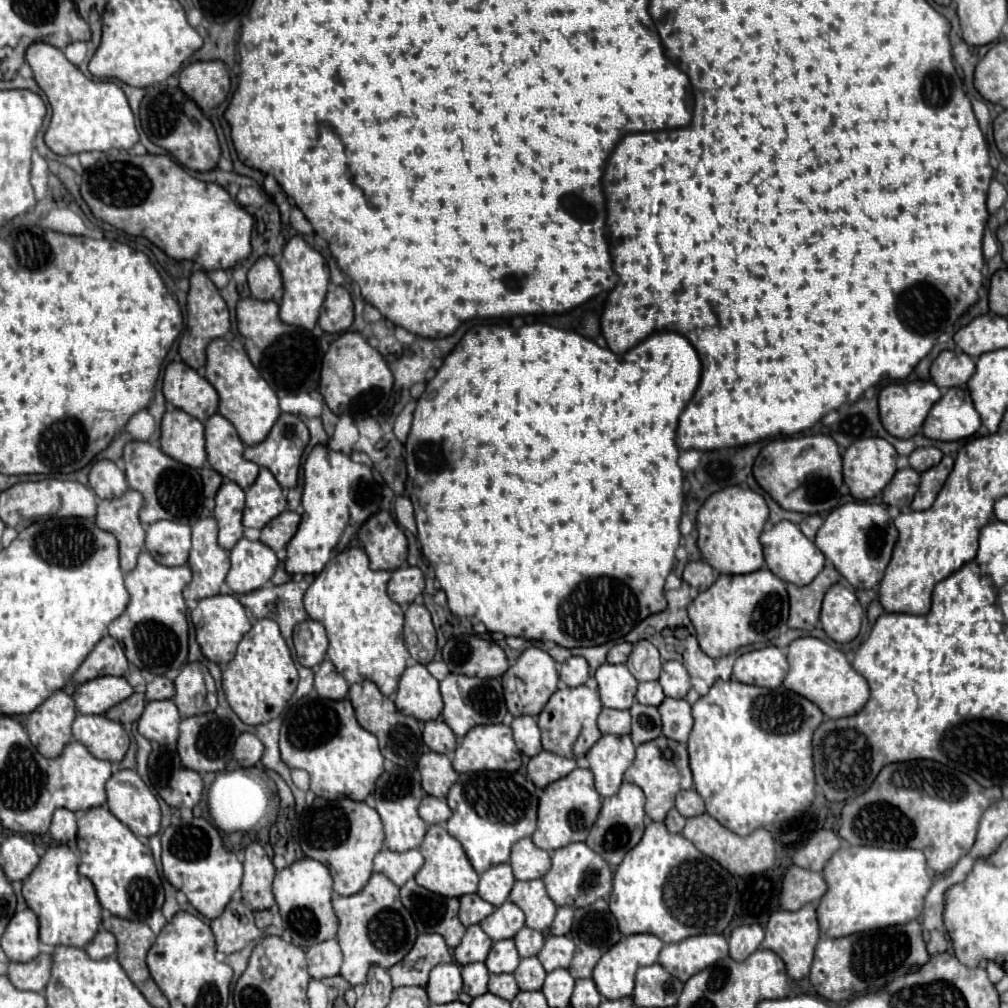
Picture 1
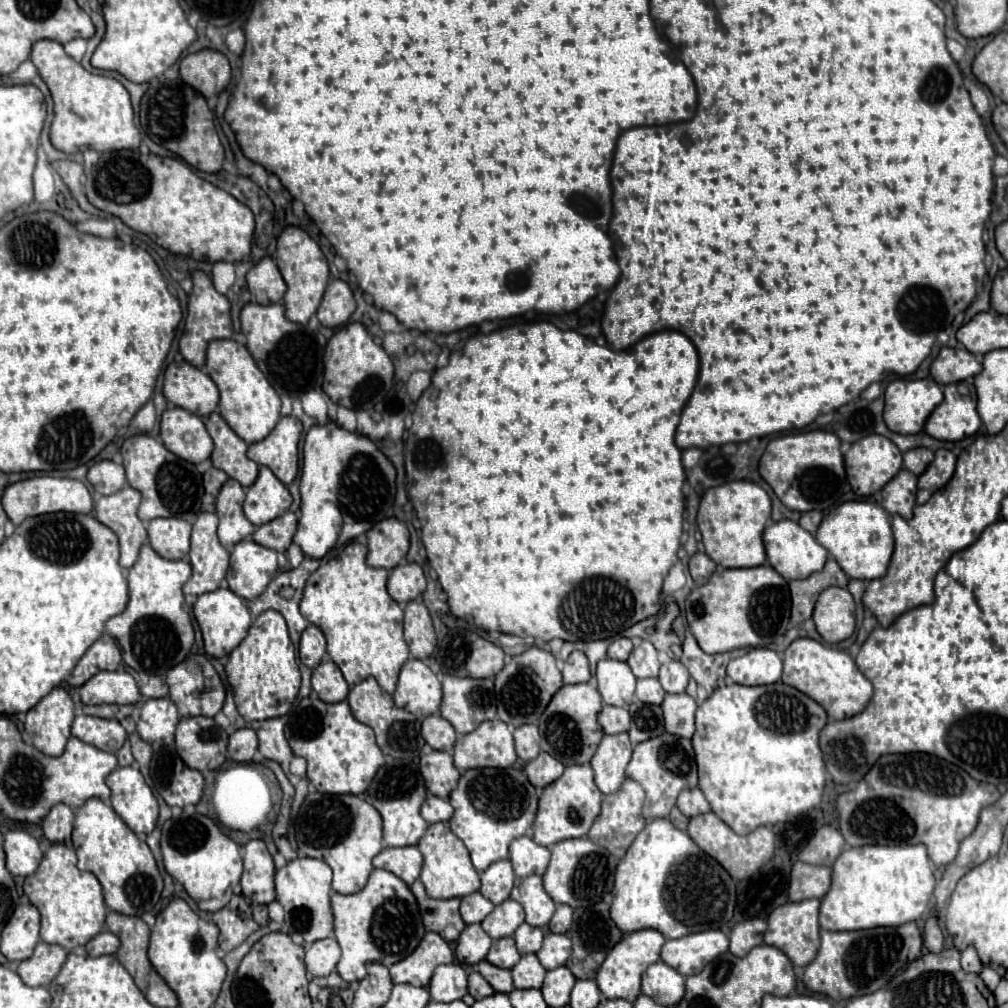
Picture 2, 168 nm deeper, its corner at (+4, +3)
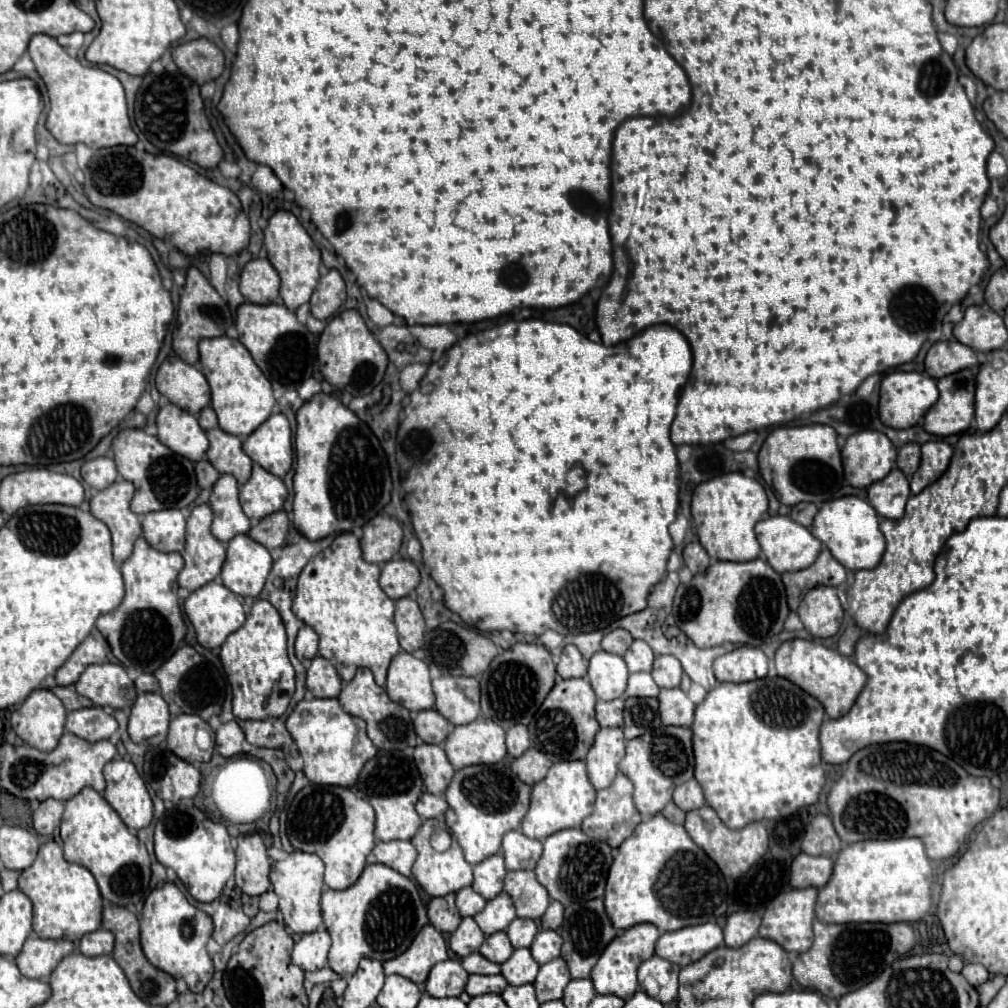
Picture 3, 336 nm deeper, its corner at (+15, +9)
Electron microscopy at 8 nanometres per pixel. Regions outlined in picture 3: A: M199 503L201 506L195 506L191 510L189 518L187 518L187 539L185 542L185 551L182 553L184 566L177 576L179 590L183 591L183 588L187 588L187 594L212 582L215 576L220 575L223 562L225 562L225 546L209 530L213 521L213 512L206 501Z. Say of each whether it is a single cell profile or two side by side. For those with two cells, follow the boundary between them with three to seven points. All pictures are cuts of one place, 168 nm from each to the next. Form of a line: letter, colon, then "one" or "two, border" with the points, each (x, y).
A: one

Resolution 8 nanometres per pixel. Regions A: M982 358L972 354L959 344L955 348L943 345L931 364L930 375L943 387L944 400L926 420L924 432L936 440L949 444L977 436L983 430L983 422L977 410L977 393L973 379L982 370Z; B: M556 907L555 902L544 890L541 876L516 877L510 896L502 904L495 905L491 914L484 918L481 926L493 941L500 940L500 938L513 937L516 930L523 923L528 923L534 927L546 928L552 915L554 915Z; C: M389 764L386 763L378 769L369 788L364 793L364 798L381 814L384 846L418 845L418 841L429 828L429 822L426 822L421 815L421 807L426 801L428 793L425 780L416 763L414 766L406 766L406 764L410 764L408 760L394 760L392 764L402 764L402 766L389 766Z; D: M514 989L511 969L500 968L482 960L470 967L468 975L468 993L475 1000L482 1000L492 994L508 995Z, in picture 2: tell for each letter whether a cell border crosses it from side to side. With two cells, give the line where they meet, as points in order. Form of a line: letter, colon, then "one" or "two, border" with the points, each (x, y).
A: two, border (972, 379), (966, 378), (962, 381), (948, 383), (943, 387)
B: two, border (508, 897), (514, 899), (521, 906), (525, 922)
C: one
D: two, border (470, 970), (479, 973), (497, 992)

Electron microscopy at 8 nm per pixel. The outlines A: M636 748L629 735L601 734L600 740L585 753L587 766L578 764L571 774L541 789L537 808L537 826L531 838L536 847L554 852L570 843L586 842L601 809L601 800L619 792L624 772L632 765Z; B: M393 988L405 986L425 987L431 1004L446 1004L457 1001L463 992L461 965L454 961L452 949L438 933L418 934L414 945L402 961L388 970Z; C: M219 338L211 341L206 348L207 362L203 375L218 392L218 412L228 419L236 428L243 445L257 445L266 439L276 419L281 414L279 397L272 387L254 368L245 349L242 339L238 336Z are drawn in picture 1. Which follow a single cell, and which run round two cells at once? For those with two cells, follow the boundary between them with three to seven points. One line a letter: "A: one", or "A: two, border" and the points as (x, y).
A: two, border (587, 765), (593, 776), (594, 788), (602, 798)
B: two, border (453, 961), (436, 964), (429, 971), (425, 988)
C: one

